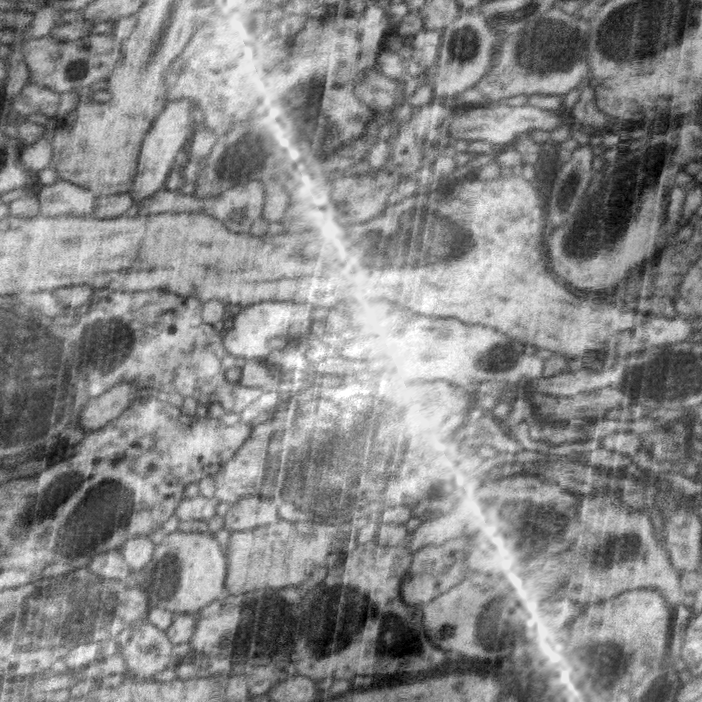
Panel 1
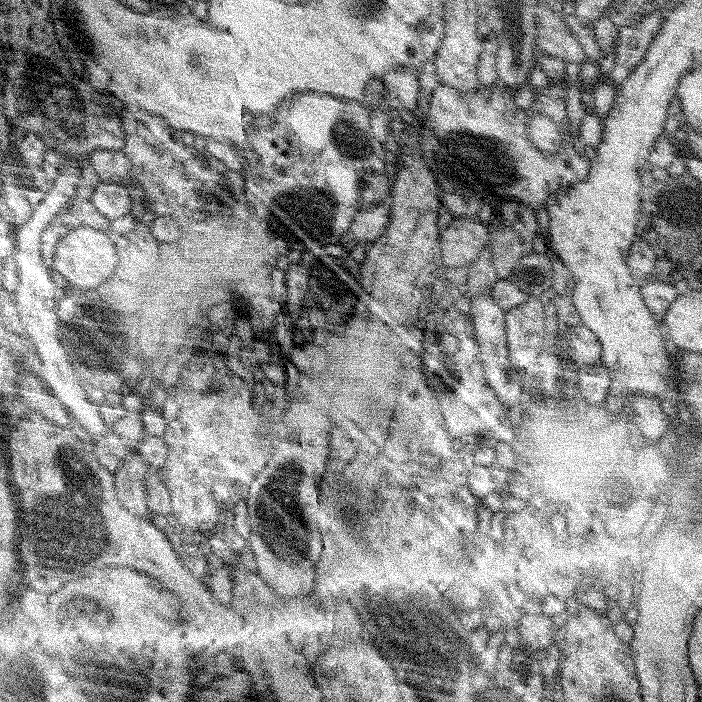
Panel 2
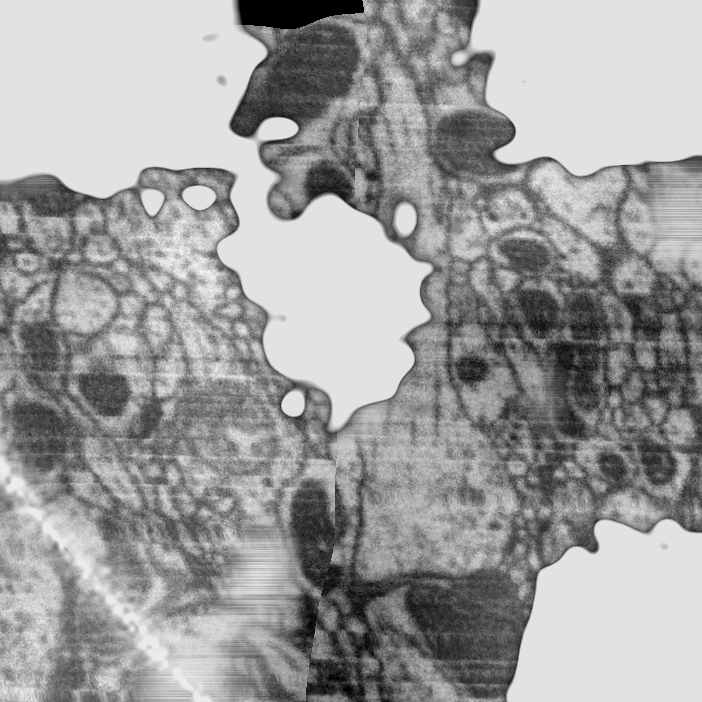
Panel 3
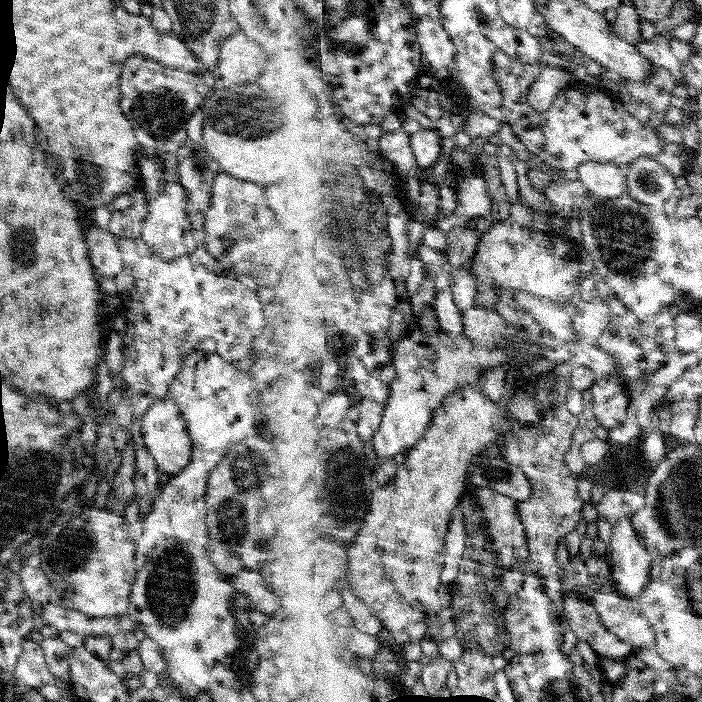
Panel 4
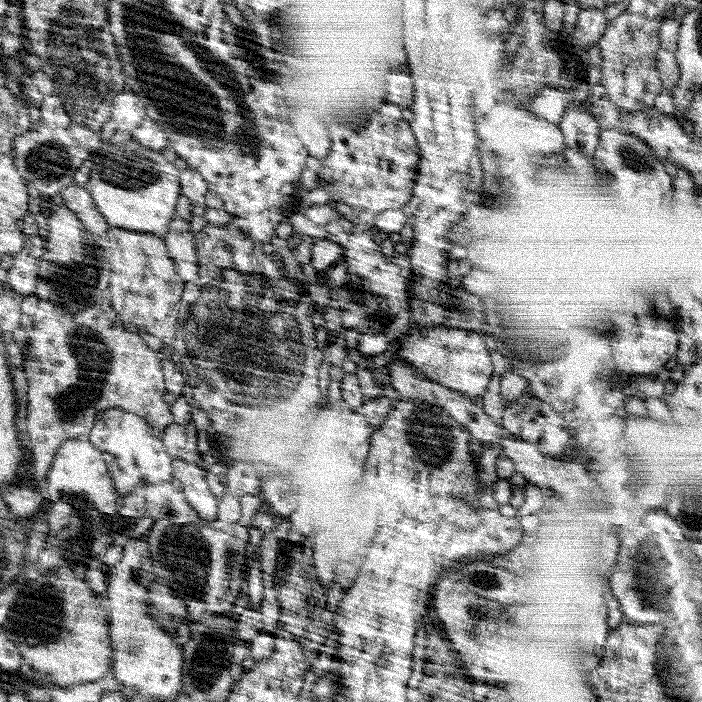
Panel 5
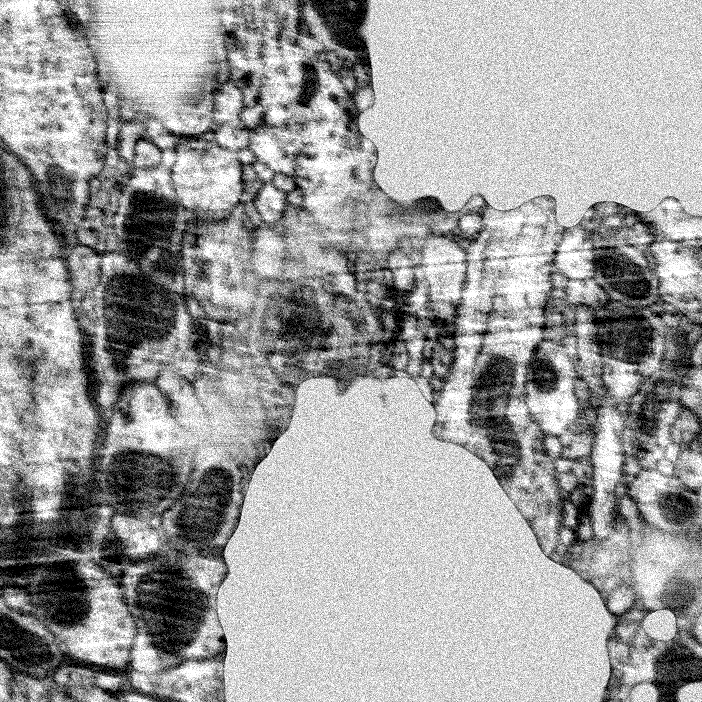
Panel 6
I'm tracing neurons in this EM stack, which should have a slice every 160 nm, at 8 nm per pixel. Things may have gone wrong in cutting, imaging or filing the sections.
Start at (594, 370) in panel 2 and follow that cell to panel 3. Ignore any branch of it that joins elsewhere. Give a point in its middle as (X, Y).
(620, 360)

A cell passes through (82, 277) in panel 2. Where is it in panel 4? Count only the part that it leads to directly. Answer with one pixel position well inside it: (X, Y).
(237, 129)

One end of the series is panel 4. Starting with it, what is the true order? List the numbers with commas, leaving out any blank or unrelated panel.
4, 5, 1, 6, 3, 2

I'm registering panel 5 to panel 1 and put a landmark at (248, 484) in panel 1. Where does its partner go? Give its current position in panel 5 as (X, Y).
(215, 252)

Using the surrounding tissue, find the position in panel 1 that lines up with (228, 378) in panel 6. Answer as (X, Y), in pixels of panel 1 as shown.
(384, 537)

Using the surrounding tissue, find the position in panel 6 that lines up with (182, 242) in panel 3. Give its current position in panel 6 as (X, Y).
(313, 145)

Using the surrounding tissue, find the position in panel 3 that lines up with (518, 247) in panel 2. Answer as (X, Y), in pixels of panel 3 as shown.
(519, 224)

